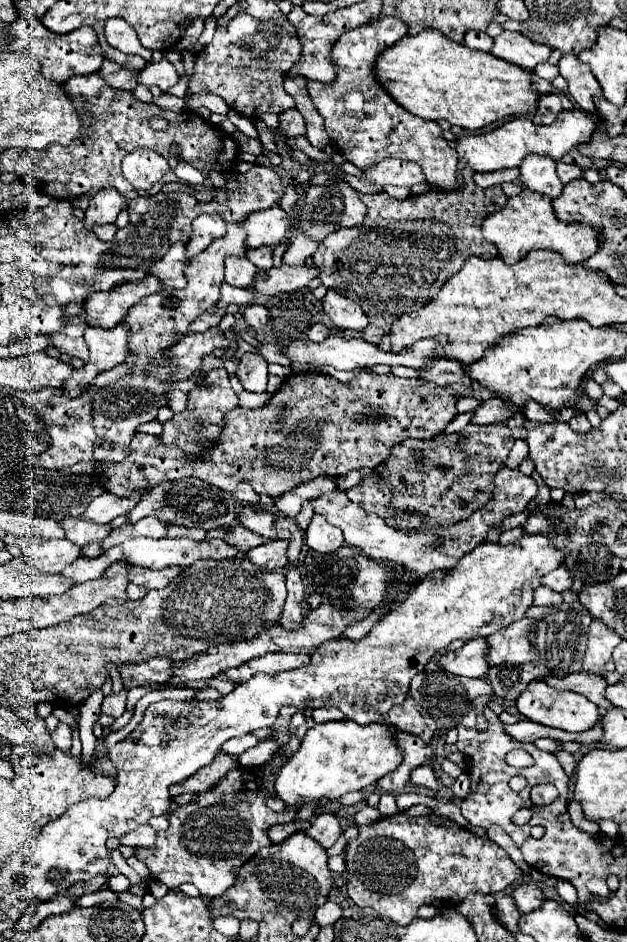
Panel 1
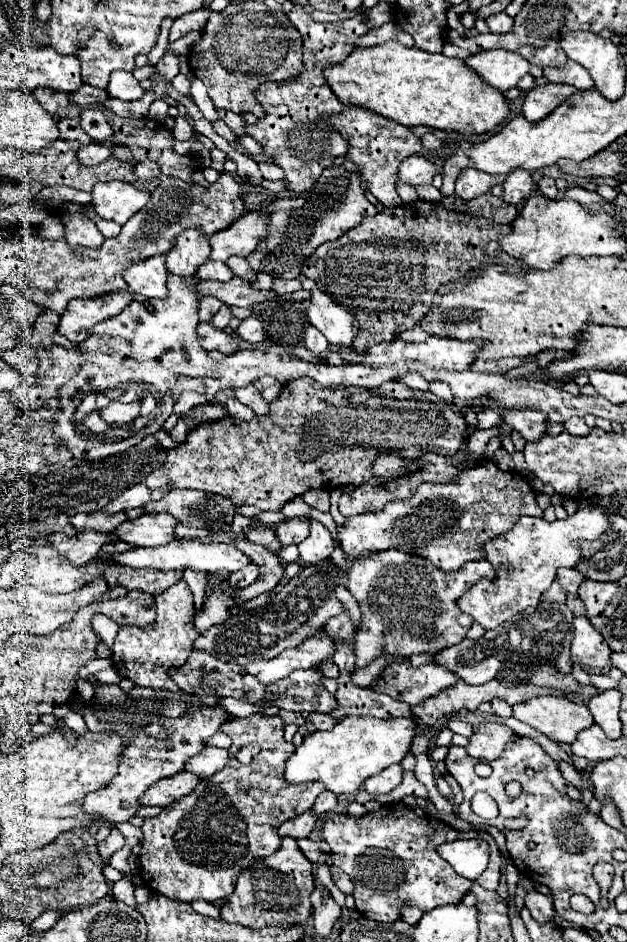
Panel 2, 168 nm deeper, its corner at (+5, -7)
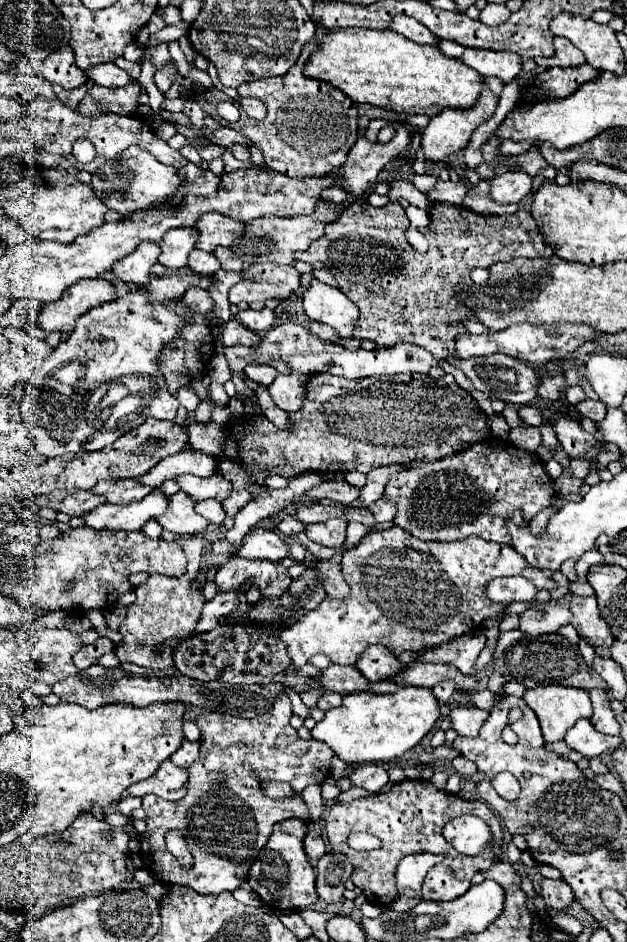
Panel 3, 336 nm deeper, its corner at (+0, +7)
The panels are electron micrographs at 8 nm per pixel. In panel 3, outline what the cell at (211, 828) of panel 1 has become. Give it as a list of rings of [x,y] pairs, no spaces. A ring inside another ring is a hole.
[[[280,694],[274,702],[274,706],[252,720],[236,718],[230,714],[218,714],[218,712],[206,712],[196,718],[196,724],[202,730],[202,750],[200,758],[188,768],[188,792],[178,802],[168,802],[154,796],[142,798],[142,808],[146,812],[146,832],[140,836],[140,852],[144,856],[144,868],[158,878],[164,884],[180,884],[196,890],[198,894],[220,894],[226,890],[236,890],[246,880],[246,872],[252,866],[254,858],[258,856],[258,850],[264,848],[272,834],[272,826],[276,822],[282,822],[286,818],[300,818],[308,820],[310,814],[306,810],[306,804],[302,800],[302,790],[310,784],[322,784],[330,772],[330,760],[332,750],[316,740],[300,740],[296,736],[296,730],[290,726],[292,706],[286,694]],[[262,782],[288,782],[294,790],[292,798],[268,798],[260,786]],[[178,830],[184,834],[194,864],[190,868],[184,868],[178,864],[178,860],[166,850],[166,832]]]

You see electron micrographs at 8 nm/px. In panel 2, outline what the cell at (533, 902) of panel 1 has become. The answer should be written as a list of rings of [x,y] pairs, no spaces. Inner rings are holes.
[[[531,890],[525,896],[525,906],[531,912],[531,916],[537,922],[551,922],[555,918],[555,906],[553,906],[553,898],[545,896],[537,890]]]

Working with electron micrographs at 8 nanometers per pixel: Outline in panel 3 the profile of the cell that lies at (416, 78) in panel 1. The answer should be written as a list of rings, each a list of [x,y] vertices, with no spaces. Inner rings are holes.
[[[334,28],[330,32],[320,50],[310,56],[304,74],[344,90],[356,104],[366,102],[400,114],[436,116],[444,108],[474,106],[478,92],[486,88],[482,74],[458,58],[444,56],[438,46],[420,46],[392,30]]]

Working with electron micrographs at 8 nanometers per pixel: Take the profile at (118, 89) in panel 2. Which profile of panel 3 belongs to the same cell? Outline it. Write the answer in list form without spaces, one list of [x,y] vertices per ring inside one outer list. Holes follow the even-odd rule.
[[[116,64],[94,66],[86,74],[90,80],[94,80],[100,86],[128,86],[132,82],[132,78],[122,68],[118,68]]]

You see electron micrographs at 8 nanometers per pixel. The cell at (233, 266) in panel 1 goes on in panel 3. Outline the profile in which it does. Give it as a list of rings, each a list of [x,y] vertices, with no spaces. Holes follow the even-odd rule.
[[[192,250],[188,256],[188,266],[198,272],[198,274],[214,274],[220,270],[220,262],[214,252],[204,252],[204,250]]]

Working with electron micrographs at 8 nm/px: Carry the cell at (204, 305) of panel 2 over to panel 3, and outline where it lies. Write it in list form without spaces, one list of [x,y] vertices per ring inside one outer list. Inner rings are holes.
[[[190,288],[190,290],[186,290],[184,300],[194,312],[200,312],[200,314],[208,314],[214,308],[214,300],[210,298],[208,290],[204,290],[204,288]]]

